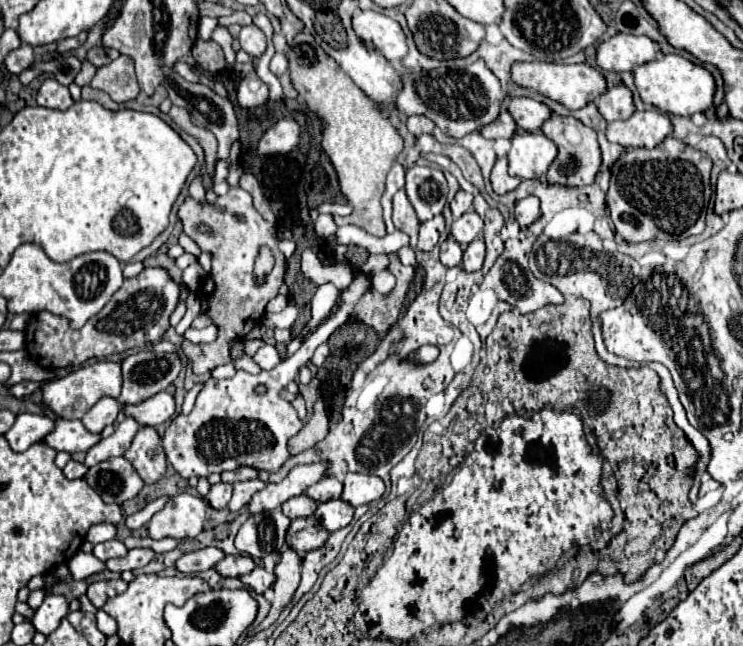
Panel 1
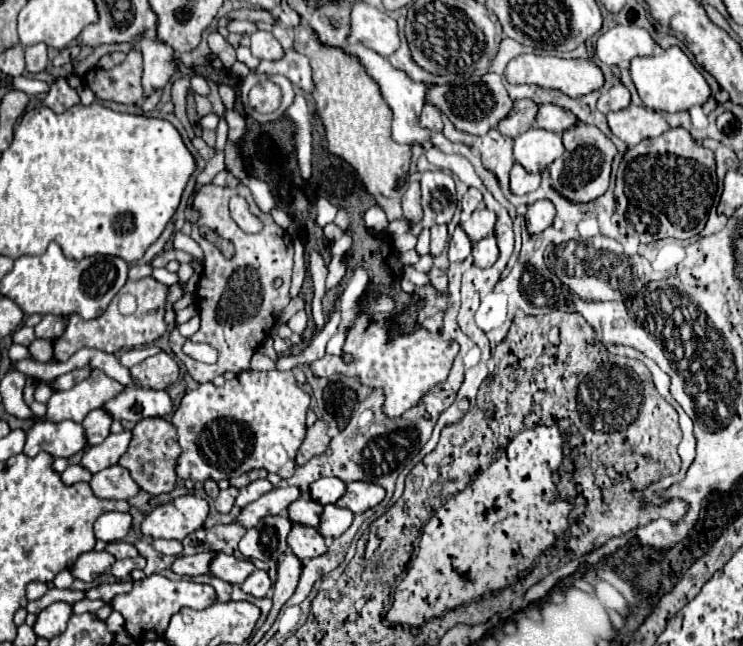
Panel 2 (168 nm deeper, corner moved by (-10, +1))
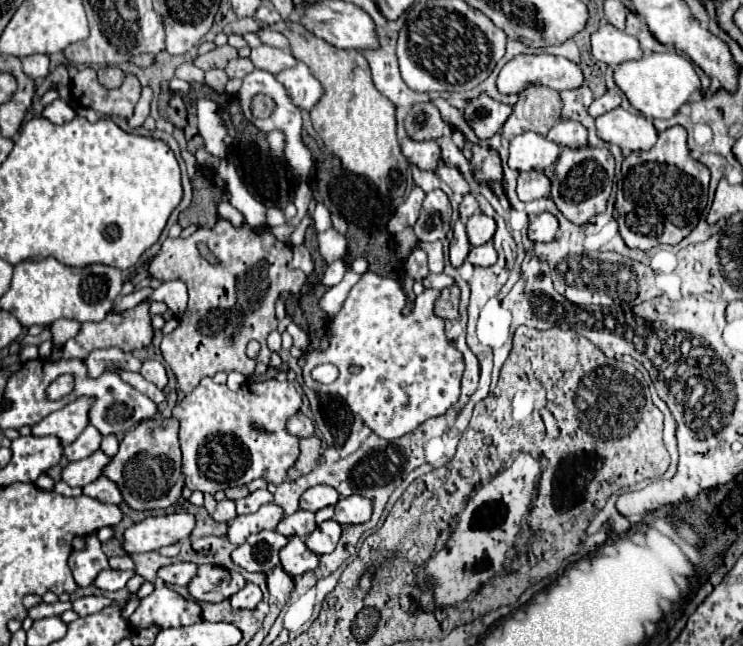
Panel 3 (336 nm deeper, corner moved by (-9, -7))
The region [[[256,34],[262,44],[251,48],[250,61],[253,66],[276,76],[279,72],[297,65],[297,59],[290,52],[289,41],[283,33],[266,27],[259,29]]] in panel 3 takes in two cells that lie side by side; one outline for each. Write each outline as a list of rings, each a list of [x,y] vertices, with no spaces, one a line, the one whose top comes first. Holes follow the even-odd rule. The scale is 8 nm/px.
[[[272,27],[259,29],[256,34],[262,44],[267,44],[270,47],[275,47],[278,49],[290,50],[290,44],[288,39],[285,38],[285,35],[274,31]]]
[[[259,44],[258,47],[251,48],[250,55],[253,66],[262,69],[262,71],[268,71],[275,76],[298,63],[290,50],[270,47],[267,44]]]

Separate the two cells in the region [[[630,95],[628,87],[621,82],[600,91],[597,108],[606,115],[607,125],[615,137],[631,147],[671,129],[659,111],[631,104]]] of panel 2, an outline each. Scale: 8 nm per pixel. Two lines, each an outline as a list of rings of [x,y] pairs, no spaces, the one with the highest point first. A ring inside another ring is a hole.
[[[619,82],[610,89],[601,90],[597,101],[597,108],[604,115],[628,109],[631,105],[631,96],[628,87]]]
[[[631,104],[628,109],[608,113],[606,118],[611,133],[631,147],[644,139],[660,137],[671,129],[668,121],[662,116],[655,109]]]

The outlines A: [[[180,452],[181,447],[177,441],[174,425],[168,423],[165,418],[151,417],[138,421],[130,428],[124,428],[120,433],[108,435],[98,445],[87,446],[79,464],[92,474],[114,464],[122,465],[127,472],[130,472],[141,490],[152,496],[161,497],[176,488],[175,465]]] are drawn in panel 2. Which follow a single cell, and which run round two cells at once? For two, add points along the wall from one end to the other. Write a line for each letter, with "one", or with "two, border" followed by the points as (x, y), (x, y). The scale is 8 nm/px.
A: two, border (130, 428), (132, 435), (129, 444), (119, 457), (118, 463)

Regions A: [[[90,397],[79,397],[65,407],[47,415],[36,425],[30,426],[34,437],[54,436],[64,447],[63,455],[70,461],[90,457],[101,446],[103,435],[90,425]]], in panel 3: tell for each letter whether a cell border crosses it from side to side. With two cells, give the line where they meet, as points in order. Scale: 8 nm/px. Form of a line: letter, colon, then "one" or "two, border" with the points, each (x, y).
A: two, border (89, 425), (76, 437), (64, 447)

